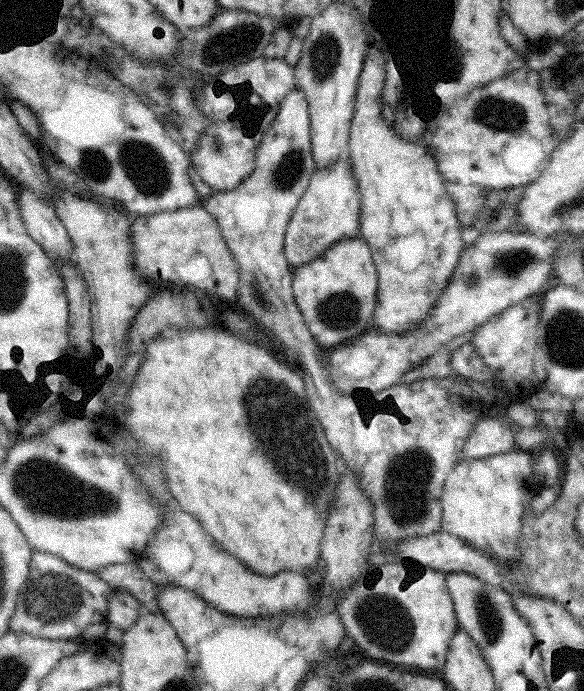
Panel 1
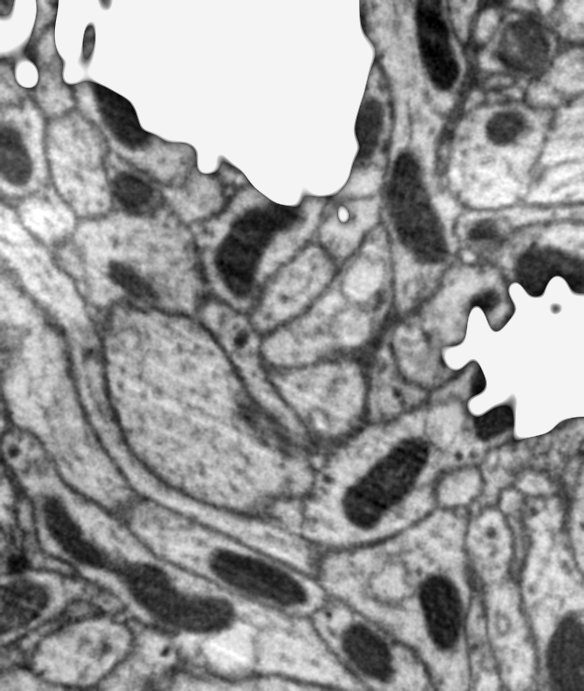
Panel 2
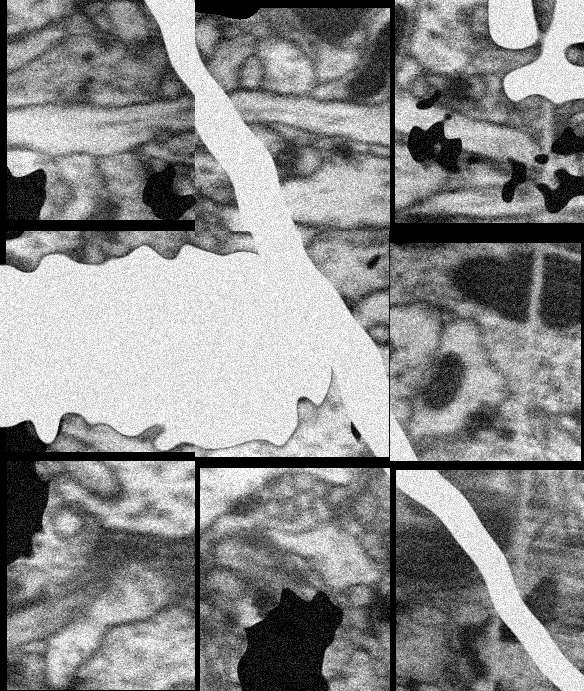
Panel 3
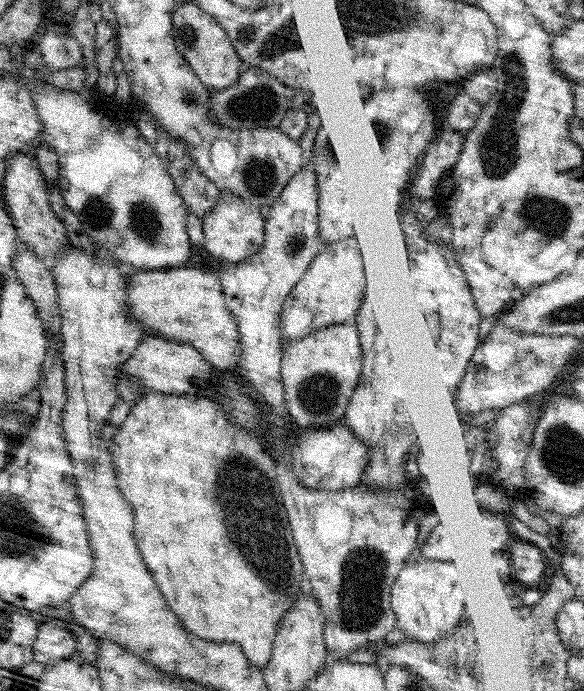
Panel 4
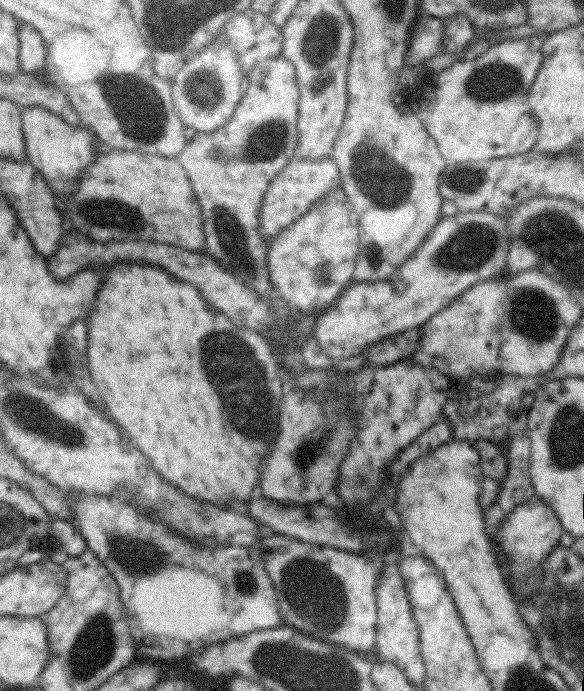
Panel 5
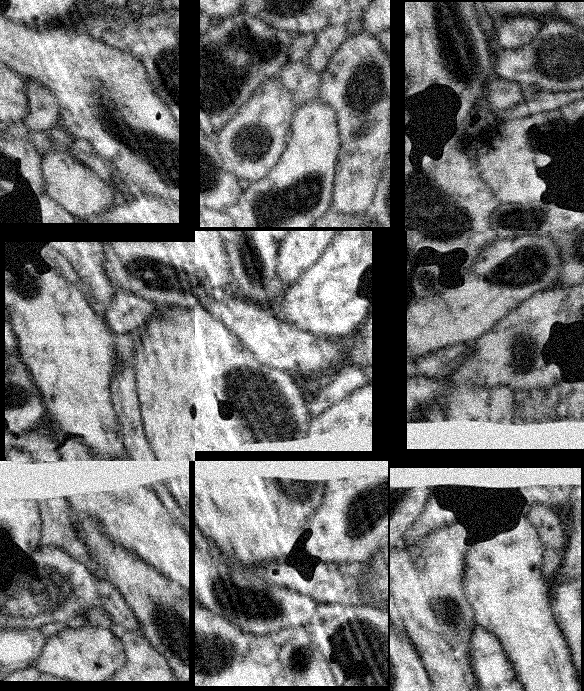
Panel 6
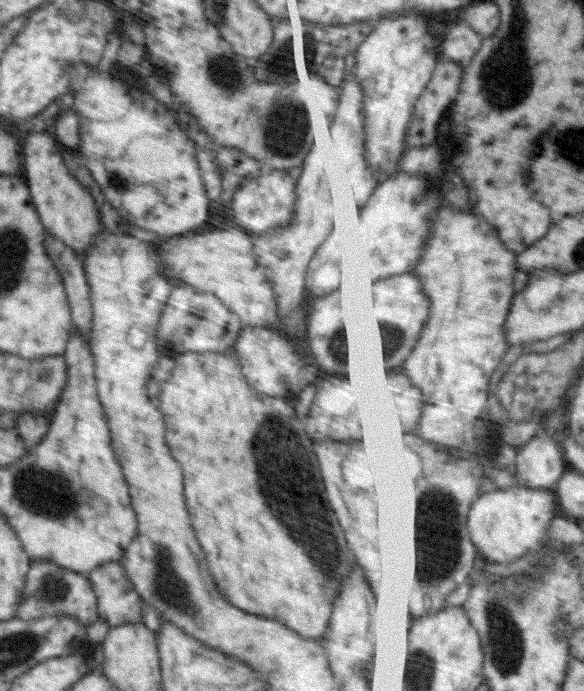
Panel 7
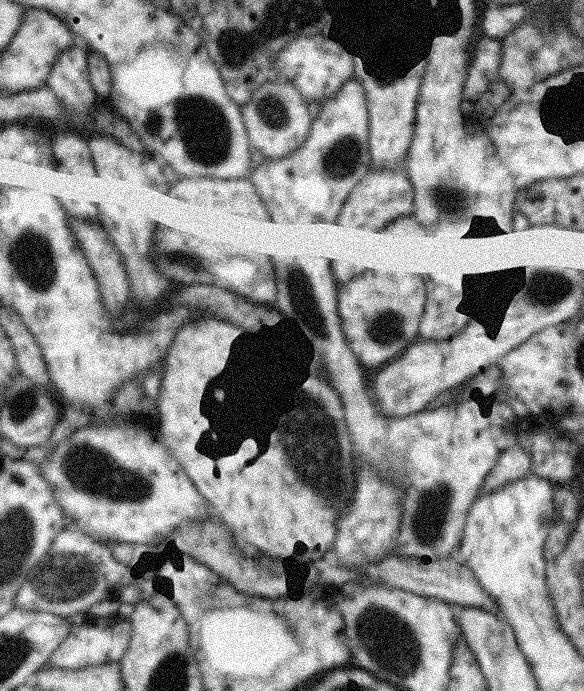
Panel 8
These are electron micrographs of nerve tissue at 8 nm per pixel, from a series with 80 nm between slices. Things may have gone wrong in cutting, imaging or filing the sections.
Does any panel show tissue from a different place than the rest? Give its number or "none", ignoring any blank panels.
3

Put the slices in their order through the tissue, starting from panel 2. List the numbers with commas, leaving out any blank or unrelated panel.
2, 6, 5, 8, 1, 4, 7

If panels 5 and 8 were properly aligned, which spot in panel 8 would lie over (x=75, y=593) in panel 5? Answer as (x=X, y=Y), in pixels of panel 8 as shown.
(x=143, y=640)

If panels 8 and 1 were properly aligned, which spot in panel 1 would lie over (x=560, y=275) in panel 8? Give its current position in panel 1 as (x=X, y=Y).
(x=514, y=249)

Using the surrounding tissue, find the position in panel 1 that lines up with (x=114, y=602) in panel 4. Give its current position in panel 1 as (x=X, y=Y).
(x=181, y=559)

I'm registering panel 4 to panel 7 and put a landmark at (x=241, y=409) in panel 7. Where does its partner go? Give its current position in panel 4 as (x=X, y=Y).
(x=209, y=456)

